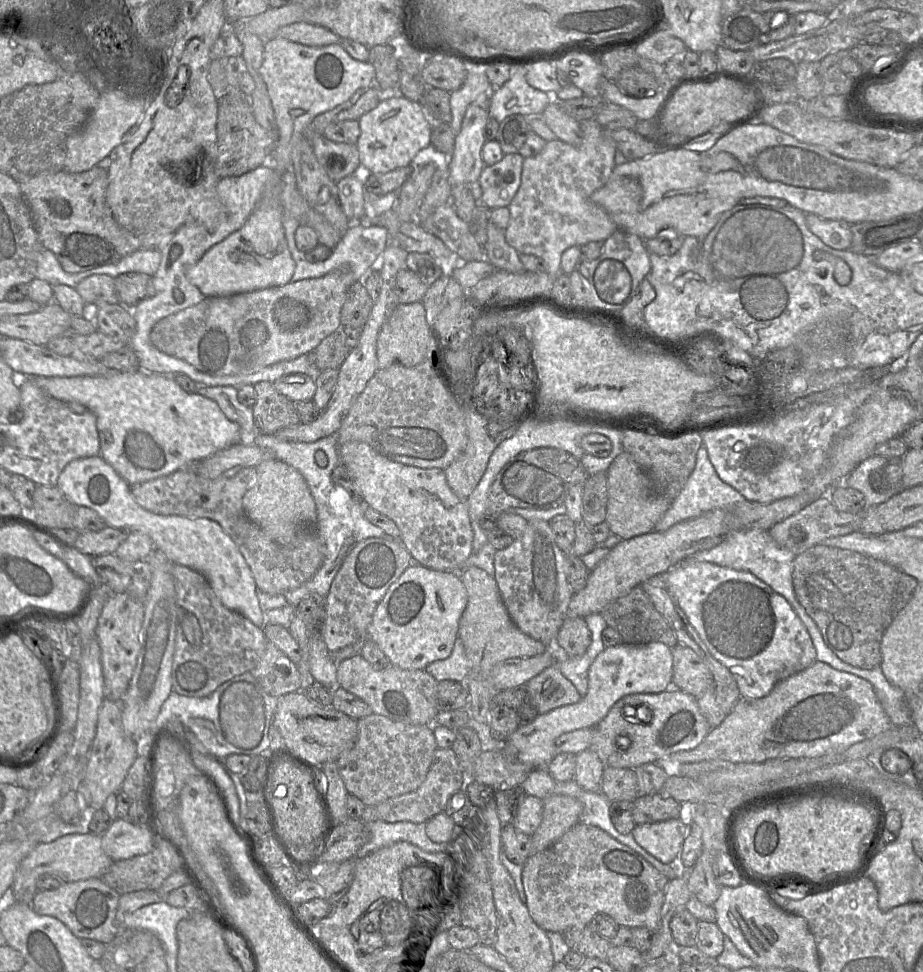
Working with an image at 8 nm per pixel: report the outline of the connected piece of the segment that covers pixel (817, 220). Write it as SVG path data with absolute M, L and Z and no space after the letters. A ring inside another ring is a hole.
M806 214L808 229L823 243L836 250L848 250L852 242L851 224L844 220L830 220Z

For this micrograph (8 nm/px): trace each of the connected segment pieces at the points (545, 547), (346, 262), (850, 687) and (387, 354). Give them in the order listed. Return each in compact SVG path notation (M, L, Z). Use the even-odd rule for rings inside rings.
M530 520L523 535L494 556L494 578L508 614L524 634L553 647L567 618L574 591L568 581L567 556L557 546L548 522Z
M284 209L282 225L284 228L284 234L287 240L289 251L295 262L295 271L291 278L291 282L310 278L320 278L341 268L342 266L348 266L351 270L353 281L362 281L363 283L363 279L367 273L376 267L381 260L382 254L389 244L390 238L388 230L384 227L351 224L340 242L333 249L332 255L328 259L322 262L311 263L306 260L306 253L299 251L296 246L295 232L300 223L295 217L293 217L291 211L288 209Z
M816 661L810 667L805 670L793 674L774 685L772 690L768 695L762 698L740 698L735 704L731 712L726 716L726 718L715 728L712 728L703 741L694 749L688 751L679 751L671 754L668 757L662 758L655 763L663 767L668 776L676 775L676 766L683 763L695 763L705 760L722 760L731 763L755 763L755 762L765 762L771 759L792 759L792 758L816 758L820 756L825 756L829 754L841 754L847 750L850 746L862 742L864 740L873 738L882 732L887 731L892 726L891 721L883 709L877 695L874 691L872 684L858 676L853 674L836 670L826 663Z
M421 302L399 304L378 334L378 369L384 369L396 363L405 367L415 366L428 359L435 350L437 350L437 335L427 322L423 304Z

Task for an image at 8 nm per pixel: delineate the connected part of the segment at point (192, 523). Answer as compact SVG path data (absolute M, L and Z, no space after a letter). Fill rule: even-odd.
M101 455L68 463L58 477L57 487L75 505L96 511L108 526L147 534L155 548L161 550L171 563L202 573L225 607L243 615L258 627L270 625L266 624L266 615L257 597L258 587L247 562L217 522L208 518L157 515L144 509L135 501L130 485Z

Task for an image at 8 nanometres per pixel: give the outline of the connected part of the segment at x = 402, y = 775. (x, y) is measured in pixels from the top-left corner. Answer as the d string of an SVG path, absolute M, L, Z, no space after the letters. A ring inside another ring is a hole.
M373 713L358 719L357 725L358 733L354 746L336 760L339 775L348 793L360 799L365 806L376 807L389 798L416 790L424 781L438 747L432 731L433 726L411 725Z

